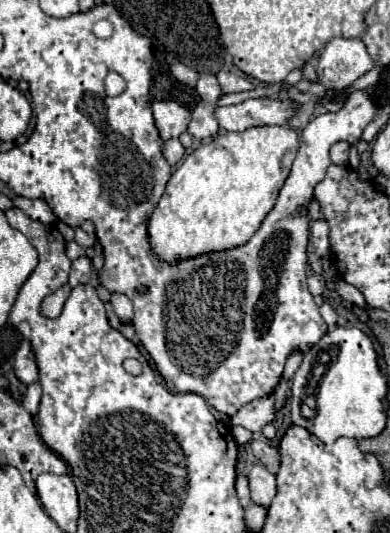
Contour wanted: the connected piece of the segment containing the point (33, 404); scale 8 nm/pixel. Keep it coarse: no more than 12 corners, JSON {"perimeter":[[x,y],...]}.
{"perimeter":[[41,386],[27,388],[21,404],[35,416],[41,400]]}

